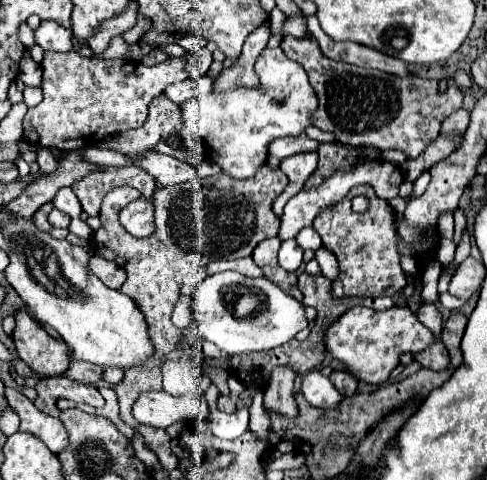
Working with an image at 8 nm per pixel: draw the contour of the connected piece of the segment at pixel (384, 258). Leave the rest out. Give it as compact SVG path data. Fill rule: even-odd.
M358 185L354 187L338 207L330 211L322 211L316 221L314 229L322 237L324 247L328 247L340 263L340 275L332 283L332 291L338 297L392 297L400 289L406 287L406 273L400 269L400 255L398 255L398 235L396 235L396 219L394 209L388 201L382 201L374 195L372 187ZM356 195L364 195L370 201L368 211L356 213L352 211L352 199Z

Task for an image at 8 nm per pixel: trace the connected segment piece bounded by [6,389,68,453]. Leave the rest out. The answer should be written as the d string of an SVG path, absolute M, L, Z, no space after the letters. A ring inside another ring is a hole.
M6 389L6 399L20 417L20 431L36 435L46 445L50 445L50 449L54 453L60 453L68 447L68 433L58 419L38 411L34 407L34 403L30 399L26 399L20 391Z

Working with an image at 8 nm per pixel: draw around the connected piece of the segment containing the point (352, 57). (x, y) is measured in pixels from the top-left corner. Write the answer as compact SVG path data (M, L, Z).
M308 17L308 31L312 33L312 37L318 41L322 53L328 57L328 59L334 59L334 61L344 61L344 63L350 63L350 65L358 65L358 67L370 67L370 69L378 69L378 71L384 71L384 73L392 73L392 75L398 75L398 77L408 77L410 75L410 69L406 63L402 63L402 59L394 59L382 51L376 51L376 49L370 49L366 45L358 45L358 43L352 43L352 41L346 41L346 43L338 43L334 39L330 39L316 17Z

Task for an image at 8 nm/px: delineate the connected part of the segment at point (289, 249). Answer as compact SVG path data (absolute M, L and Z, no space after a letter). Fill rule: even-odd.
M288 239L280 247L278 261L286 271L296 271L302 265L302 255L304 255L304 249L296 243L296 239Z

